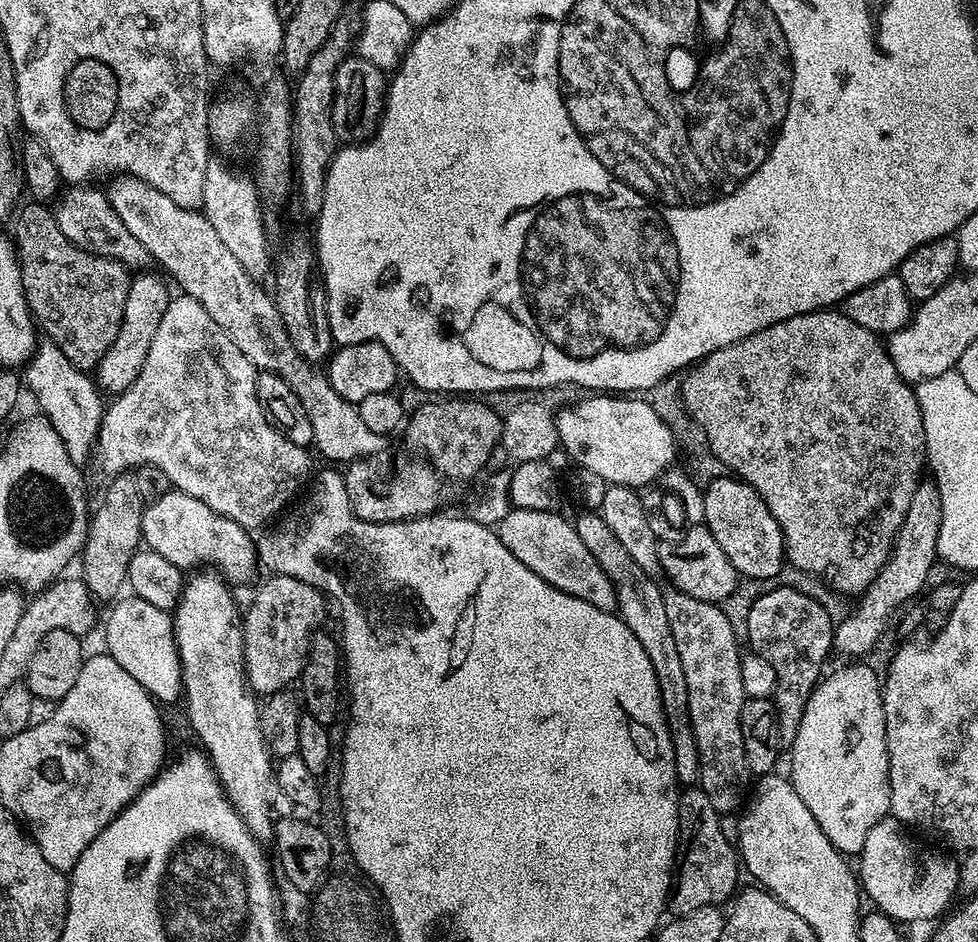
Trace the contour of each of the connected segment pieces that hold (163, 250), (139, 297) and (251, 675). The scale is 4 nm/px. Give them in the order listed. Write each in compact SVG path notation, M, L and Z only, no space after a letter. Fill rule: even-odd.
M120 174L109 179L108 182L106 191L110 206L114 206L114 210L122 218L122 222L130 230L130 234L134 234L134 238L138 238L138 242L142 242L142 246L146 246L149 257L155 263L157 260L165 268L163 271L171 277L174 284L174 279L176 279L176 284L180 287L177 289L183 295L194 298L198 302L202 302L202 306L206 306L206 314L210 314L210 318L214 318L214 322L218 322L218 326L222 326L222 330L226 330L226 334L230 334L234 346L238 346L238 350L242 350L242 354L246 354L246 358L250 358L250 362L255 368L261 373L269 372L277 375L290 386L291 390L294 390L294 394L298 396L303 409L306 410L307 417L310 418L314 448L317 448L328 460L344 460L343 462L372 458L375 457L375 452L383 450L384 444L386 444L385 437L370 430L370 426L366 426L366 422L362 422L359 407L346 402L346 398L342 398L342 394L337 394L334 386L330 386L327 375L320 371L317 365L311 364L297 350L294 342L290 342L290 334L286 334L286 326L282 322L282 314L278 314L275 299L269 293L268 296L264 293L265 285L263 283L250 278L250 274L246 274L246 270L242 270L242 262L238 262L238 258L234 258L234 254L230 254L230 249L223 244L222 237L214 231L214 226L210 226L203 211L178 206L178 202L166 198L166 194L162 194L162 190L154 190L137 176Z
M144 270L131 277L126 294L126 310L122 310L120 333L118 338L114 338L114 346L110 346L110 350L94 370L94 379L105 393L125 392L134 382L134 378L138 378L142 362L146 362L150 342L154 342L154 333L162 323L162 314L166 314L166 306L170 299L169 281L163 275L160 276L155 276L152 270Z
M272 574L269 575L269 577L269 580L257 590L256 597L254 597L252 600L252 605L250 605L249 608L246 608L246 611L242 616L242 623L244 626L244 673L246 674L246 678L248 679L253 693L261 694L260 692L264 692L263 695L265 697L273 696L276 692L285 691L285 689L287 689L289 686L292 686L292 683L294 683L295 680L297 683L297 681L301 679L304 664L308 661L308 651L312 645L312 638L313 636L317 635L319 629L316 627L323 622L324 615L326 615L328 612L329 604L325 593L321 591L321 589L317 587L315 583L309 582L301 578L299 575L293 574L291 576L281 576L279 574Z

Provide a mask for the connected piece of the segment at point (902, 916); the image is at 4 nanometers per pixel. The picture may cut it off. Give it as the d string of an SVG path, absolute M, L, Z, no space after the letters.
M885 818L866 834L866 846L858 853L858 880L863 891L873 900L875 907L885 916L891 916L897 922L904 920L932 920L939 912L949 911L948 903L952 895L957 895L960 887L960 869L957 861L947 860L928 848L923 848L916 840L911 840L909 829L895 818Z

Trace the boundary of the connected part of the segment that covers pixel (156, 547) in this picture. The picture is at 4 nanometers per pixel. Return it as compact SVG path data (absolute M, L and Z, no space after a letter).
M171 491L151 501L142 514L142 540L151 551L162 554L166 562L174 562L182 570L191 564L214 566L225 581L244 584L258 568L258 548L252 544L253 533L238 522L210 510L206 502L190 498L185 492Z

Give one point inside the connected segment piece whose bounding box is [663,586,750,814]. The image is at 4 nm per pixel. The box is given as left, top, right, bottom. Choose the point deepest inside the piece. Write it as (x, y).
(710, 655)

